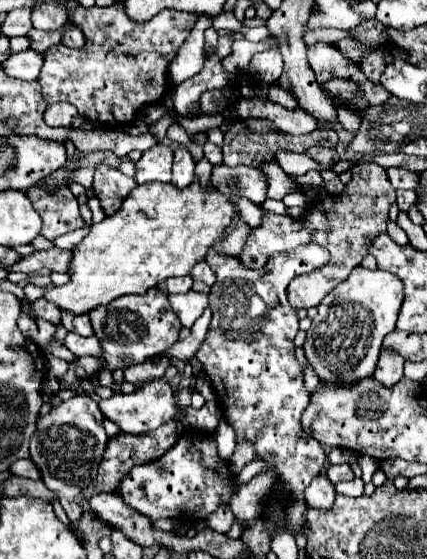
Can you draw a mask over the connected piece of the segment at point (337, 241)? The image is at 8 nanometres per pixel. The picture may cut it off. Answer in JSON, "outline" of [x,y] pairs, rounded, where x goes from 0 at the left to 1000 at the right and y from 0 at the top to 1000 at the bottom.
{"outline":[[[838,292],[824,299],[824,324],[810,331],[810,345],[796,352],[770,352],[752,356],[745,367],[721,370],[710,386],[700,392],[679,392],[674,385],[642,385],[642,381],[623,381],[618,399],[600,410],[590,410],[590,420],[581,420],[581,435],[571,438],[571,449],[562,456],[562,467],[585,478],[585,481],[609,481],[618,478],[618,470],[637,460],[637,453],[651,449],[679,449],[707,435],[749,435],[754,442],[763,442],[773,449],[773,470],[763,470],[754,481],[740,481],[721,492],[693,496],[679,513],[674,513],[674,535],[684,542],[684,549],[693,553],[726,553],[740,549],[792,506],[801,506],[820,485],[829,478],[843,474],[843,467],[852,463],[852,456],[862,453],[862,435],[904,413],[904,395],[909,395],[909,374],[913,367],[927,360],[927,338],[918,335],[918,327],[909,324],[904,302],[881,295],[881,292]]]}

